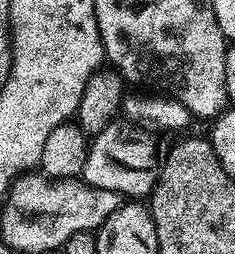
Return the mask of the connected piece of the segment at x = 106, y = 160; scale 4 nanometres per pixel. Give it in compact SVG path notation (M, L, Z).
M114 121L90 140L81 178L84 183L97 189L109 189L121 197L147 197L159 180L161 151L159 155L159 147L150 130L131 131L132 124L127 123Z

